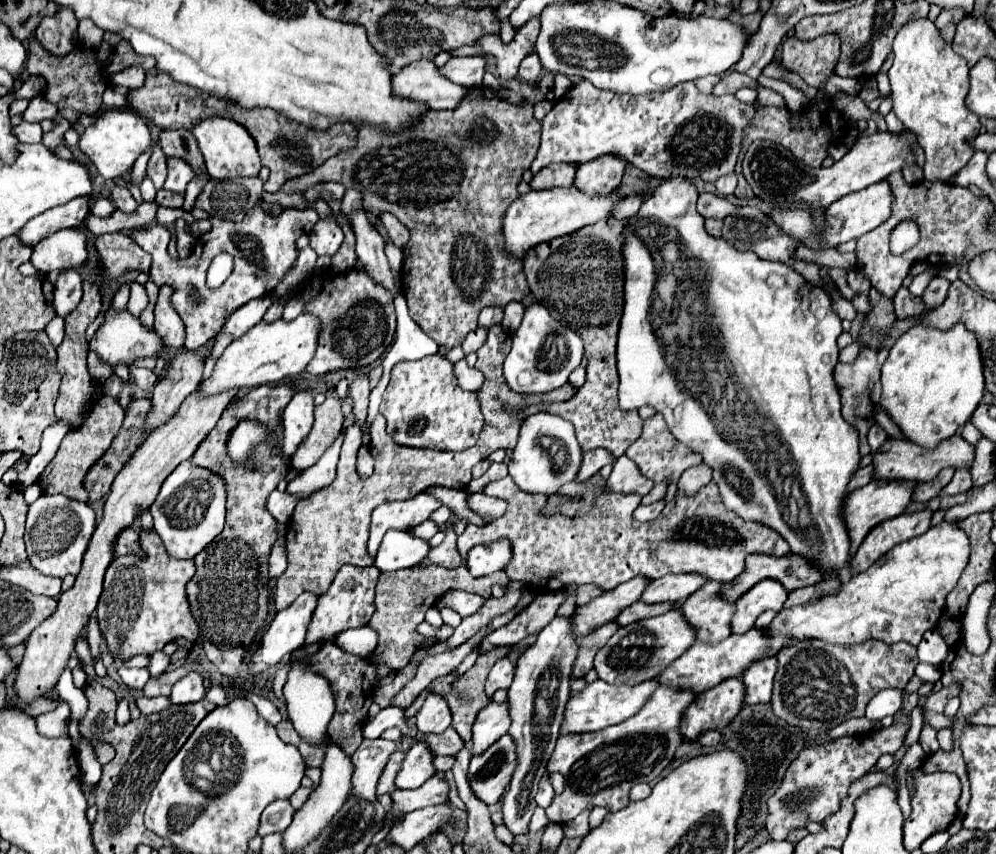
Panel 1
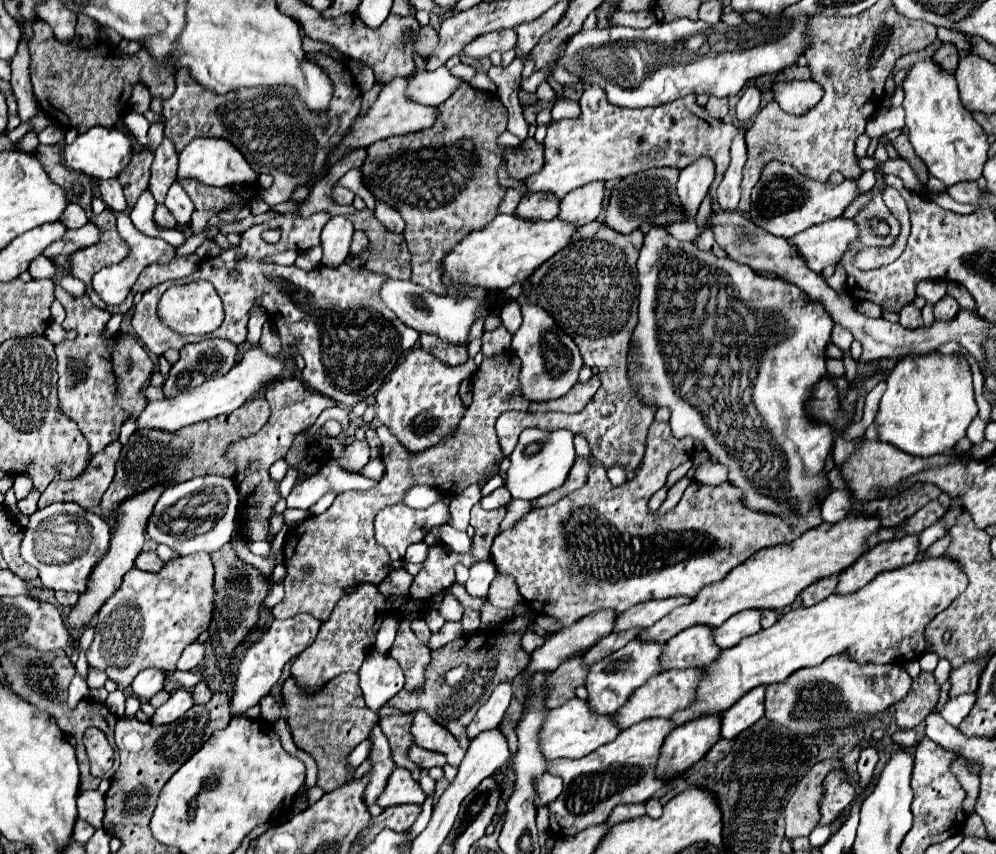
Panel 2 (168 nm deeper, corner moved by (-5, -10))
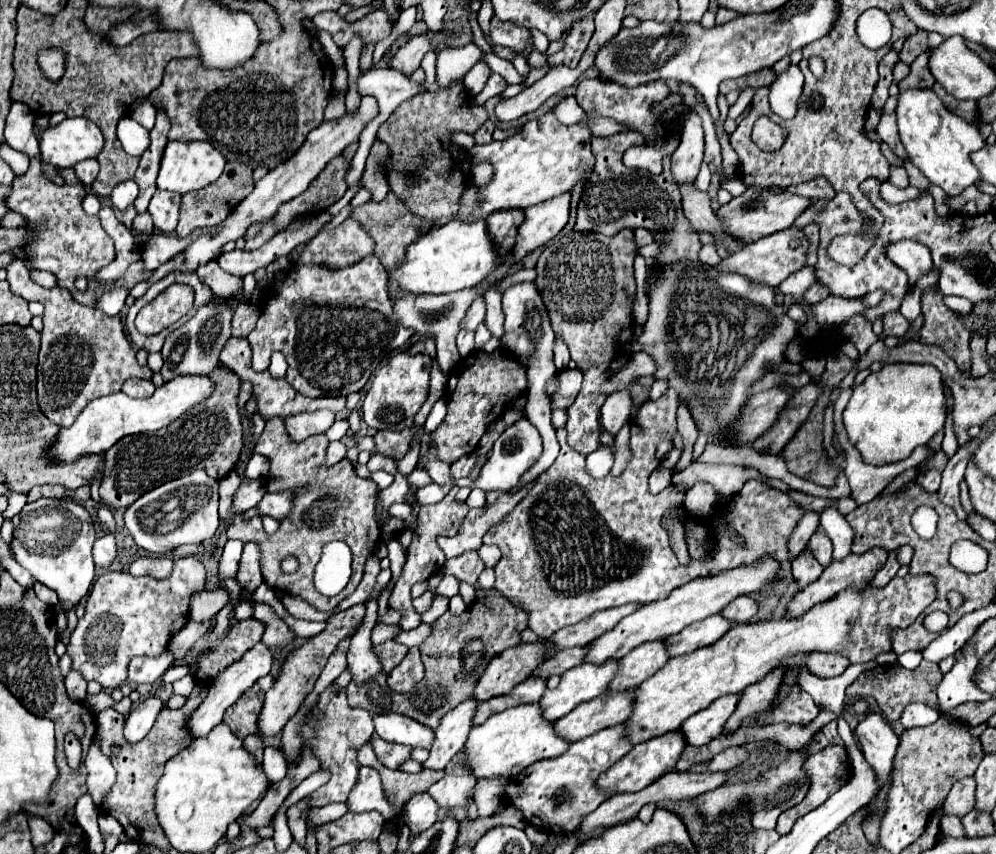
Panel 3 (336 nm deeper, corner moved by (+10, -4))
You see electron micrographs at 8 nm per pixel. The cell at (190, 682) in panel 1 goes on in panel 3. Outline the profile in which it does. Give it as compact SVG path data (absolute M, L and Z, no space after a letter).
M148 696L148 698L140 700L130 710L130 714L126 718L126 728L124 728L126 740L128 742L142 740L150 732L154 720L156 720L156 716L160 714L162 708L164 708L164 704L162 704L162 700L158 696Z

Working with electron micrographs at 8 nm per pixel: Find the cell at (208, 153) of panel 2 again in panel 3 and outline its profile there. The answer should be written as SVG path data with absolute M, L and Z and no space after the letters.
M168 142L162 164L160 164L160 174L158 174L158 188L160 190L172 190L178 194L186 194L190 190L200 190L222 174L226 166L226 158L210 144L210 142Z

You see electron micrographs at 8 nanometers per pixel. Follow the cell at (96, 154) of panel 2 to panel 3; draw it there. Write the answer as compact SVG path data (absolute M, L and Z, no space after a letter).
M66 118L62 124L54 128L46 128L40 140L42 160L56 168L74 168L82 160L96 158L102 152L102 148L104 148L104 138L100 128L86 118Z

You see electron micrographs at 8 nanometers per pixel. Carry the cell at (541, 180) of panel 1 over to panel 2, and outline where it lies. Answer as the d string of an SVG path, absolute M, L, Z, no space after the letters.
M529 194L523 196L515 216L523 218L523 220L553 220L559 212L559 200L555 196L549 198L549 194Z

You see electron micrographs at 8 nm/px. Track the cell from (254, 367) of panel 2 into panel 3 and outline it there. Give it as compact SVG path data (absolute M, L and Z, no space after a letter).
M176 376L174 380L156 388L156 392L144 400L130 398L124 392L96 398L82 410L82 414L70 428L60 430L52 446L52 458L56 462L74 462L82 454L106 452L112 444L116 444L124 436L160 430L174 422L176 418L180 418L182 414L186 414L192 406L206 402L208 396L212 396L212 390L214 382L208 376Z

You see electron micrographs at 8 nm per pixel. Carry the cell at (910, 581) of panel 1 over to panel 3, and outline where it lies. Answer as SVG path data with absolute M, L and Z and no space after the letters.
M906 574L904 578L894 578L880 590L870 584L862 592L856 588L842 590L828 602L812 606L812 610L804 612L800 618L784 614L766 622L738 624L718 642L702 646L692 654L670 658L666 666L638 686L634 712L626 720L628 736L634 744L640 744L654 736L678 730L686 718L704 710L716 698L742 692L748 684L760 682L768 672L772 672L772 668L790 656L832 652L848 658L850 664L870 662L878 654L890 652L892 630L908 628L922 610L936 600L936 596L936 578L932 578L932 574Z

